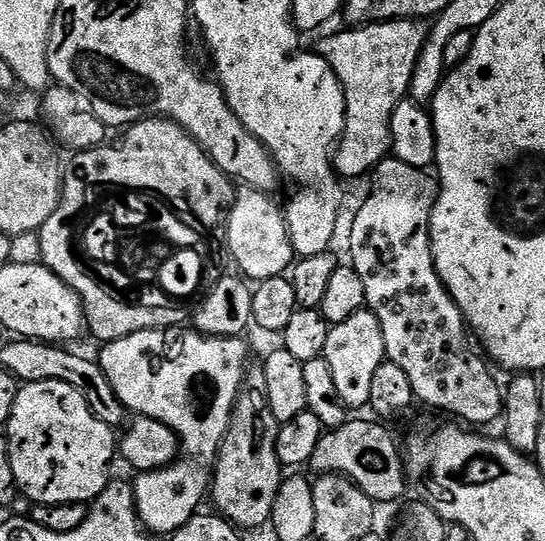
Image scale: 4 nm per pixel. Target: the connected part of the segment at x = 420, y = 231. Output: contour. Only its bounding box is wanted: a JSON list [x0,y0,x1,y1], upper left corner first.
[348,156,504,428]

